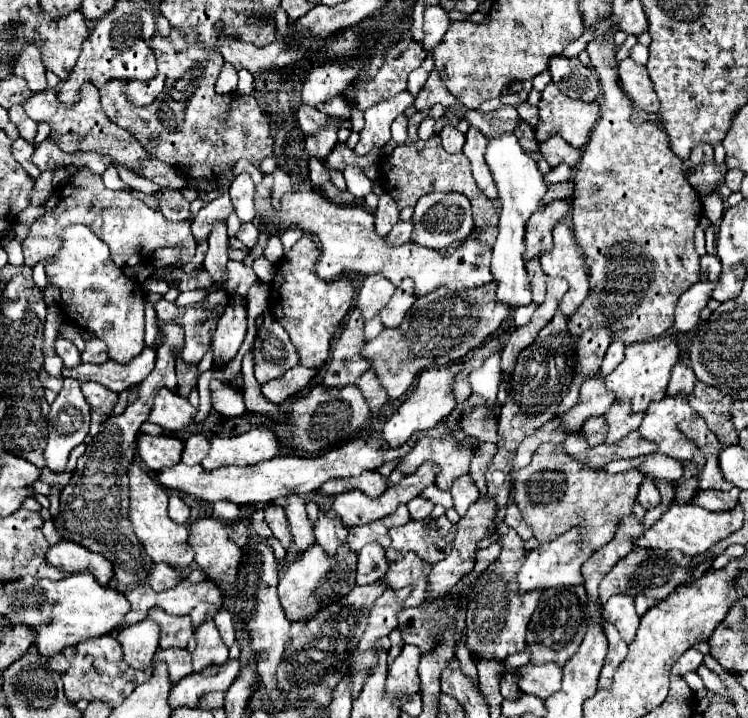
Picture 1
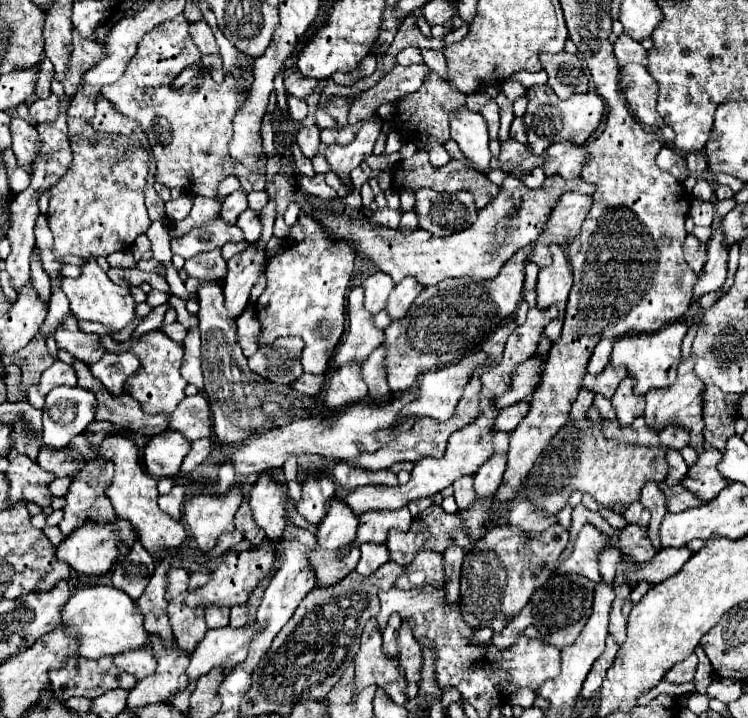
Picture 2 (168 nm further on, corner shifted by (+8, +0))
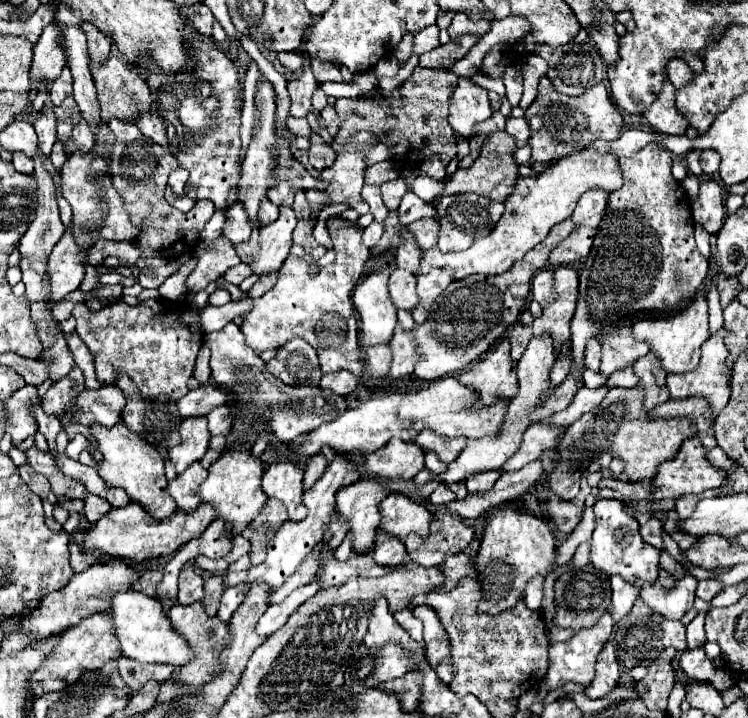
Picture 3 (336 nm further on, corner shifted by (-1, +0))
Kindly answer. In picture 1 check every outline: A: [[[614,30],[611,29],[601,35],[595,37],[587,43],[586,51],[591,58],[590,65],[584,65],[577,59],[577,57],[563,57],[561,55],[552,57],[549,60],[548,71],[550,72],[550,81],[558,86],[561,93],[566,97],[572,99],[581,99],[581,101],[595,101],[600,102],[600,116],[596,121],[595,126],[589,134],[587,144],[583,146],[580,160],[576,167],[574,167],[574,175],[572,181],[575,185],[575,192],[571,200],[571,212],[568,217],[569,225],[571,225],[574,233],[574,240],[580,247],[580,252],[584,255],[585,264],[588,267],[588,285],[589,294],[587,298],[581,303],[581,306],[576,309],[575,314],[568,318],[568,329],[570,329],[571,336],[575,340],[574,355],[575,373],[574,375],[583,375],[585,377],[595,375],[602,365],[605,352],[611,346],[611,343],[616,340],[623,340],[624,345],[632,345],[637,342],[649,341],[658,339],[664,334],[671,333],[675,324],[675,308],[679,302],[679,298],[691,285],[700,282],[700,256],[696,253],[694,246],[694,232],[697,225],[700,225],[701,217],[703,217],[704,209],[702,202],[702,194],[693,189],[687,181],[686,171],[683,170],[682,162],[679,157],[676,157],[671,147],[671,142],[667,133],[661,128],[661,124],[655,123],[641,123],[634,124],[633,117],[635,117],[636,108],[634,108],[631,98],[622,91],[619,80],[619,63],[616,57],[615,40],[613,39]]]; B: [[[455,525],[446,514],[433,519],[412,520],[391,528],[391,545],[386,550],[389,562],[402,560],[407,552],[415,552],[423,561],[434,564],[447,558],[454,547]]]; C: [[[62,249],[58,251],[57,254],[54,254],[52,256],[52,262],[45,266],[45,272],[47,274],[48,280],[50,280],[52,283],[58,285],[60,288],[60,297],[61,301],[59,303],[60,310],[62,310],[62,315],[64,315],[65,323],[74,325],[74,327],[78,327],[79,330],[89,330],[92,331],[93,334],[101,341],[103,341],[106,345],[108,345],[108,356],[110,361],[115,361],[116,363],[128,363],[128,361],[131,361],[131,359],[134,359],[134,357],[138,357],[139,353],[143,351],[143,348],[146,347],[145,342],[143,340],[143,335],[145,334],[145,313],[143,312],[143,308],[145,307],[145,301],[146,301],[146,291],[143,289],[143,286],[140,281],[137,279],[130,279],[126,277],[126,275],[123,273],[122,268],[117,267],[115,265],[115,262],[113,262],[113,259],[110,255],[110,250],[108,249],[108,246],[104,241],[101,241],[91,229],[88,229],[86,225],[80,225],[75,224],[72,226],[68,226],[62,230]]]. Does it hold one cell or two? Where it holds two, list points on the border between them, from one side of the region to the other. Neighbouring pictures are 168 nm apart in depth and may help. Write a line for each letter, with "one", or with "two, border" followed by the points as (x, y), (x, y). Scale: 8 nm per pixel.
A: two, border (591, 65), (598, 75), (600, 99)
B: one
C: one

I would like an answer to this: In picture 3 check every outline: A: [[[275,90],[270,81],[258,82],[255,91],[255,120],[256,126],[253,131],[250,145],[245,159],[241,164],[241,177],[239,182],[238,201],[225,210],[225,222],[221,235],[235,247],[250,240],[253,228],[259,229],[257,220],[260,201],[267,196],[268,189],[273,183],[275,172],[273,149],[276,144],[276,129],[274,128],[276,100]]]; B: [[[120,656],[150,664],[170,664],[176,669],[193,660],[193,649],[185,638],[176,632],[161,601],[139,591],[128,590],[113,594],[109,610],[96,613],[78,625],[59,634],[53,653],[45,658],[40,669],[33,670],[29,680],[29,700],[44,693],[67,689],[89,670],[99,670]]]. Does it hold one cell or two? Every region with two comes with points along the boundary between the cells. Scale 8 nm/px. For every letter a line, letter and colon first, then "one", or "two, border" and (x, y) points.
A: two, border (238, 200), (246, 214), (253, 227)
B: two, border (109, 610), (116, 638), (119, 641), (121, 655)

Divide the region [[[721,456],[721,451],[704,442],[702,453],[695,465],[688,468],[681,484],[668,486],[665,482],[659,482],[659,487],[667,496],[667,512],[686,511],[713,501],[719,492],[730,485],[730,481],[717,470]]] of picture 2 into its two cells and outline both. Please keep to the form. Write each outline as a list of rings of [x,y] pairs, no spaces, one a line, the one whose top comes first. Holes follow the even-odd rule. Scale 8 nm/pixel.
[[[704,442],[703,451],[698,456],[697,462],[688,468],[687,475],[681,480],[680,485],[703,502],[713,501],[719,492],[723,492],[723,489],[730,485],[730,481],[717,470],[721,456],[721,451]]]
[[[659,482],[659,487],[667,496],[667,512],[677,513],[704,504],[699,497],[685,489],[683,485],[668,486],[665,482]]]

